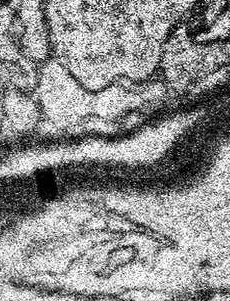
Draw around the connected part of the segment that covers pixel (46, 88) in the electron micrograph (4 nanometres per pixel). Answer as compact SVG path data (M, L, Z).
M55 60L42 62L39 63L38 69L40 75L36 81L34 99L37 102L37 108L40 109L43 125L48 125L56 133L53 135L59 136L61 139L114 137L126 134L141 120L147 119L152 114L150 113L152 109L156 109L156 112L163 111L165 109L163 106L167 104L168 98L170 99L168 85L163 80L149 80L139 84L117 84L101 90L91 90L82 88L82 84L78 84L78 80L74 80L74 76L70 76L70 72L66 72L66 68L61 62Z

